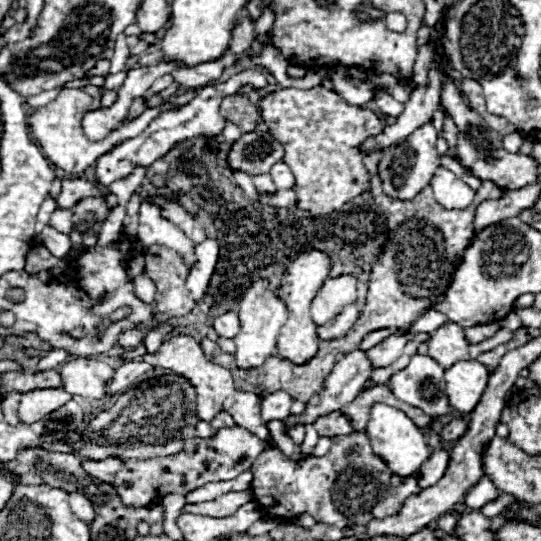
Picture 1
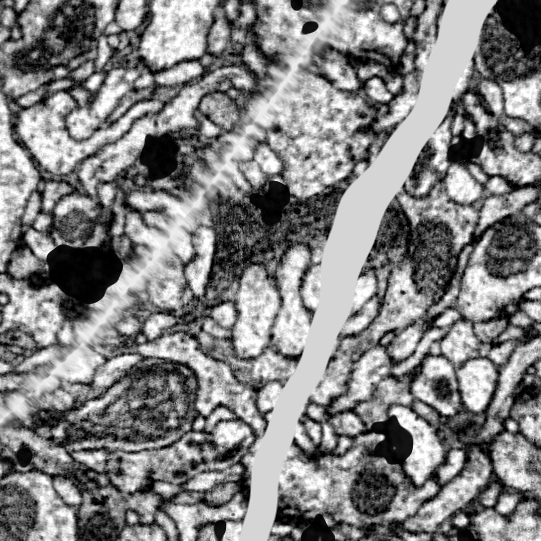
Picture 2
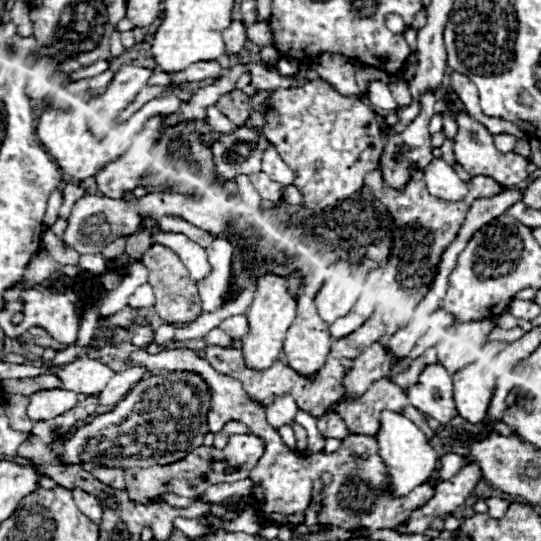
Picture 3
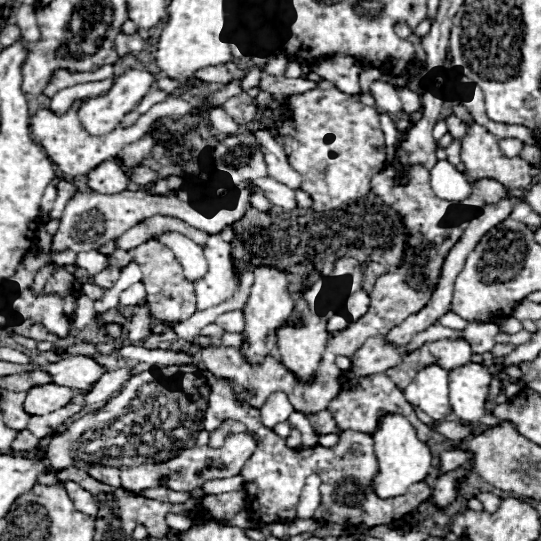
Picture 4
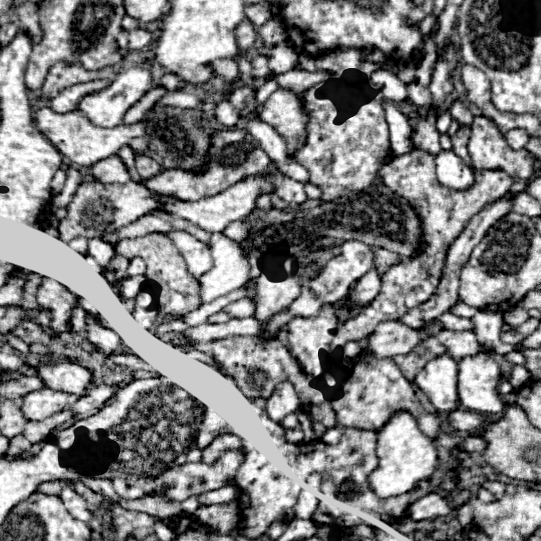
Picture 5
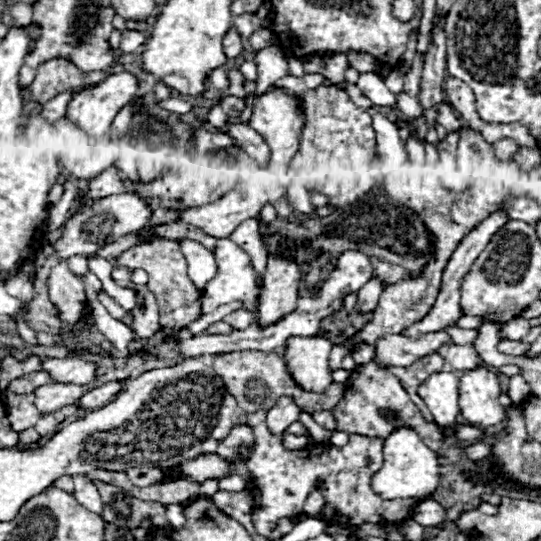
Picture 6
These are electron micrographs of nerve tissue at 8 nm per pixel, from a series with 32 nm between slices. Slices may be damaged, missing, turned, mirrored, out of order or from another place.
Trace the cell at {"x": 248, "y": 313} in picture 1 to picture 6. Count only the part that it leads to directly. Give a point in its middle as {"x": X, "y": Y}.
{"x": 280, "y": 295}

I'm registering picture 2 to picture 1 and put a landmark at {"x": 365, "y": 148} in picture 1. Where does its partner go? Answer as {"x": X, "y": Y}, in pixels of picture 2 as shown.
{"x": 352, "y": 135}

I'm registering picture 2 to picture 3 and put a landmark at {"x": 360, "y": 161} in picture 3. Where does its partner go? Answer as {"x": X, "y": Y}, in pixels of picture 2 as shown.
{"x": 351, "y": 151}

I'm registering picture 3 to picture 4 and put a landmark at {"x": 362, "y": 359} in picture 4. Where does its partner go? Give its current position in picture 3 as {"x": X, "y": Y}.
{"x": 368, "y": 362}

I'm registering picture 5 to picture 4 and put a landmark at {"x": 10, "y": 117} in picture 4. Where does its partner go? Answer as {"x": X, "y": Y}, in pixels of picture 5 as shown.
{"x": 13, "y": 113}

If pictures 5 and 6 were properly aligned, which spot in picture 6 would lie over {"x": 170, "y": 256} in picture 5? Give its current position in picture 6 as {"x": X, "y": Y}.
{"x": 173, "y": 263}

